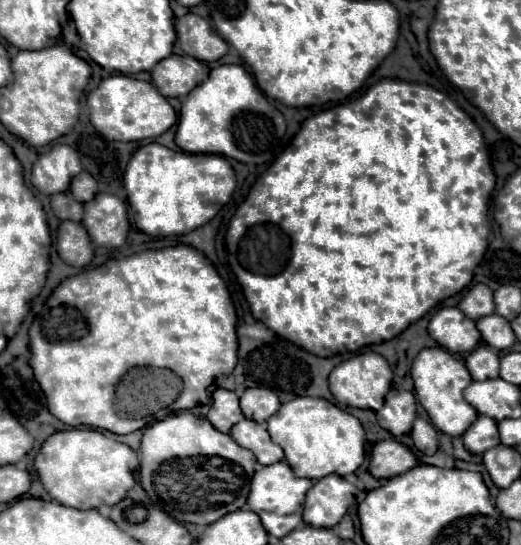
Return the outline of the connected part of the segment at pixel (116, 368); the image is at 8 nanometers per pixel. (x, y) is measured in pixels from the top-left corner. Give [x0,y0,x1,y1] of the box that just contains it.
[29,245,238,434]

